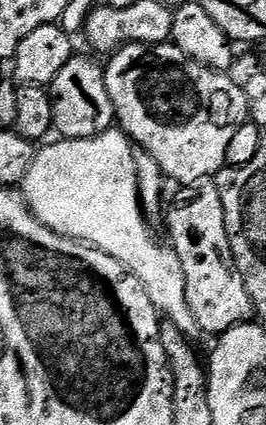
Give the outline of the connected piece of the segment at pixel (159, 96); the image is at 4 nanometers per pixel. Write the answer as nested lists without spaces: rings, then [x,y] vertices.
[[[143,42],[118,47],[109,55],[104,69],[117,125],[134,146],[142,146],[152,152],[156,164],[160,164],[171,183],[202,184],[224,169],[228,162],[226,153],[234,137],[241,132],[242,125],[250,122],[246,91],[229,78],[229,73],[192,60],[176,45],[149,46]]]

